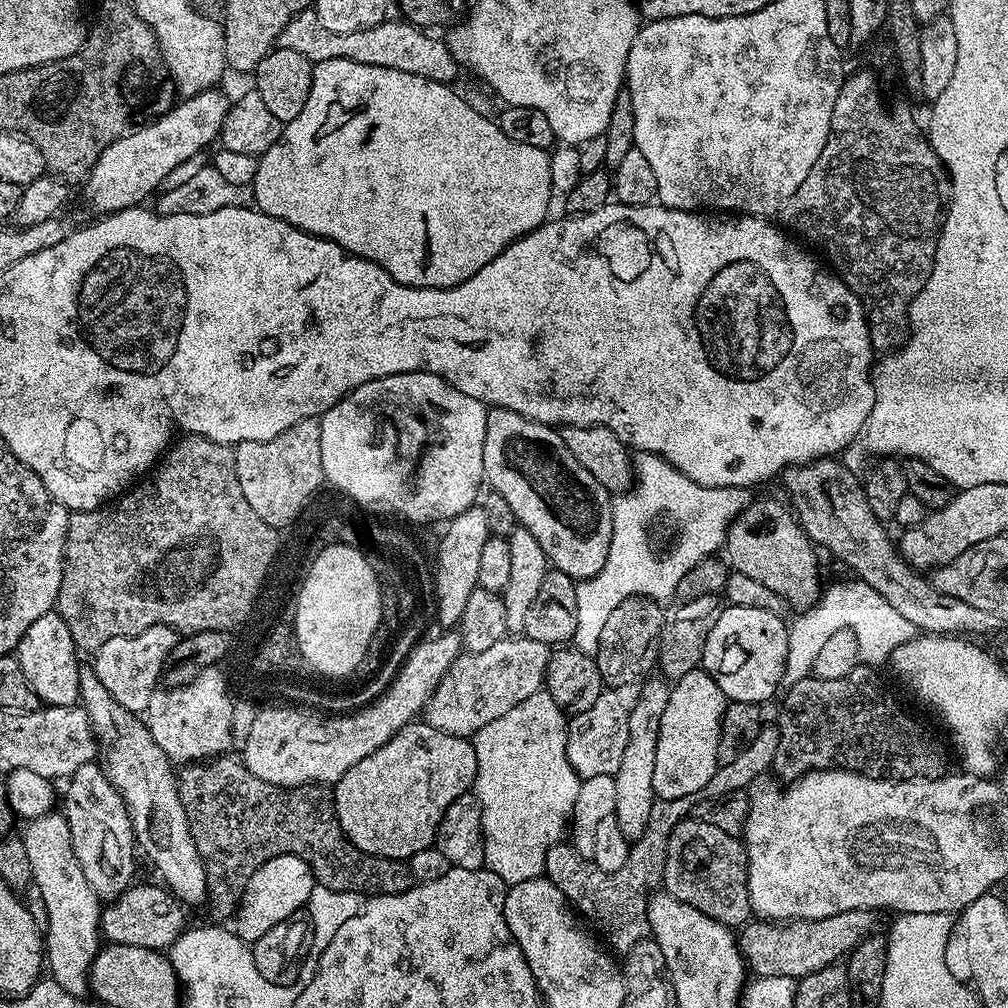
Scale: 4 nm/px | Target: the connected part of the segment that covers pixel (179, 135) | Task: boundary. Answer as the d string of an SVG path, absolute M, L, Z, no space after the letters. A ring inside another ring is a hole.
M209 90L181 99L179 102L181 104L174 105L165 116L158 117L153 124L144 124L141 128L133 127L114 142L110 142L110 146L106 146L106 150L102 150L102 158L98 158L98 162L94 162L88 179L82 184L84 200L86 203L92 204L94 211L100 212L96 214L111 214L143 205L144 199L163 185L166 174L170 174L170 170L174 170L174 166L182 166L182 162L186 162L186 158L201 155L205 151L203 148L217 143L222 130L222 122L228 113L229 97L224 97L220 90Z

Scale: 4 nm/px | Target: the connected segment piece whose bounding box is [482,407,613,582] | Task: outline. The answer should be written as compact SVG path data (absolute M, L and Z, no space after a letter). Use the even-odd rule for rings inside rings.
M488 408L486 422L486 446L482 450L484 463L484 478L487 483L506 502L510 502L510 510L514 510L517 525L530 534L534 534L538 546L546 554L549 565L555 571L566 574L571 580L590 580L599 574L602 566L606 566L606 554L610 554L612 541L612 501L608 489L603 488L578 463L578 458L566 450L566 442L562 442L559 431L547 424L539 424L536 420L526 418L509 408Z

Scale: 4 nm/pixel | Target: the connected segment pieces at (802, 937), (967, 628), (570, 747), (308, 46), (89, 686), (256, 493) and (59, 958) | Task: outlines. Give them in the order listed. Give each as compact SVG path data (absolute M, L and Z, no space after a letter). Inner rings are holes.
M867 908L846 910L821 920L789 920L787 922L749 922L738 936L745 965L761 976L799 978L814 974L826 966L843 961L867 936L873 935L876 920Z
M821 458L811 460L808 464L801 464L785 468L782 473L784 488L792 495L791 507L794 515L800 521L802 530L807 534L809 540L817 549L829 552L837 556L848 568L853 568L855 579L868 583L886 598L898 612L902 619L905 619L913 629L924 634L933 636L950 636L953 634L971 634L973 637L980 636L983 632L992 632L998 625L998 618L986 610L978 610L974 606L962 602L958 598L950 598L950 594L942 594L932 584L931 579L924 580L919 571L913 570L912 566L900 555L897 545L888 541L888 532L882 521L876 517L874 510L870 510L870 502L866 502L864 485L859 475L855 476L844 464L839 464L836 458Z
M605 690L600 693L598 702L590 706L590 710L575 713L568 722L566 738L566 756L570 758L570 766L574 766L576 775L581 780L598 778L598 774L615 776L618 766L622 766L622 754L626 750L626 738L630 738L630 722L628 721L629 705L619 691Z
M309 10L301 12L284 27L278 44L286 50L298 50L302 58L312 61L313 64L326 62L330 58L346 58L362 62L366 66L386 66L390 70L402 70L406 74L418 74L439 84L451 85L458 65L447 43L443 39L435 40L434 37L427 36L427 31L403 19L392 19L385 19L384 23L376 24L373 28L363 28L360 32L334 34L326 30L326 26L322 26L315 11Z
M88 666L80 670L80 704L92 723L104 773L126 802L139 851L141 848L148 855L149 862L160 871L159 879L177 900L188 906L203 905L208 898L208 879L198 846L194 846L194 838L190 834L190 822L182 806L173 761L168 759L162 746L154 742L147 723L137 713L114 702L110 690L102 686L98 674Z
M319 419L303 420L290 430L282 430L278 438L266 442L242 442L235 445L236 473L238 486L246 494L246 502L262 522L284 524L300 508L304 497L309 496L312 488L318 487L320 478Z
M59 811L47 812L27 821L28 829L22 833L26 846L26 858L30 858L32 883L42 890L43 901L49 915L49 924L42 936L42 947L46 953L46 968L50 979L71 996L81 998L89 995L88 968L102 947L100 914L102 901L94 894L78 858L74 858L74 846L70 838L68 820Z

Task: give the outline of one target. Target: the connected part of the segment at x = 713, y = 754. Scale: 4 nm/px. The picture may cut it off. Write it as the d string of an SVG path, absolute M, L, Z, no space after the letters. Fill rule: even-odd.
M697 670L686 674L671 685L670 702L662 714L662 726L658 730L658 755L654 758L654 794L657 801L670 802L674 798L699 797L700 791L712 783L720 756L720 724L724 721L726 701L718 682L710 674Z

